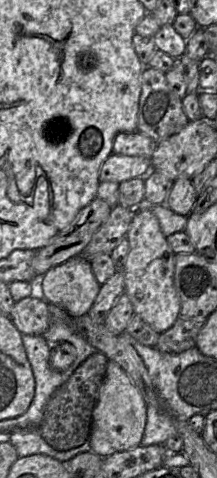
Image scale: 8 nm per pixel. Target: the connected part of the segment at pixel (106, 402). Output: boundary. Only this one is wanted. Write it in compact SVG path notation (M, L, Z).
M108 360L107 372L93 411L89 443L91 452L102 458L131 450L141 445L147 422L147 403L127 373L114 361Z

